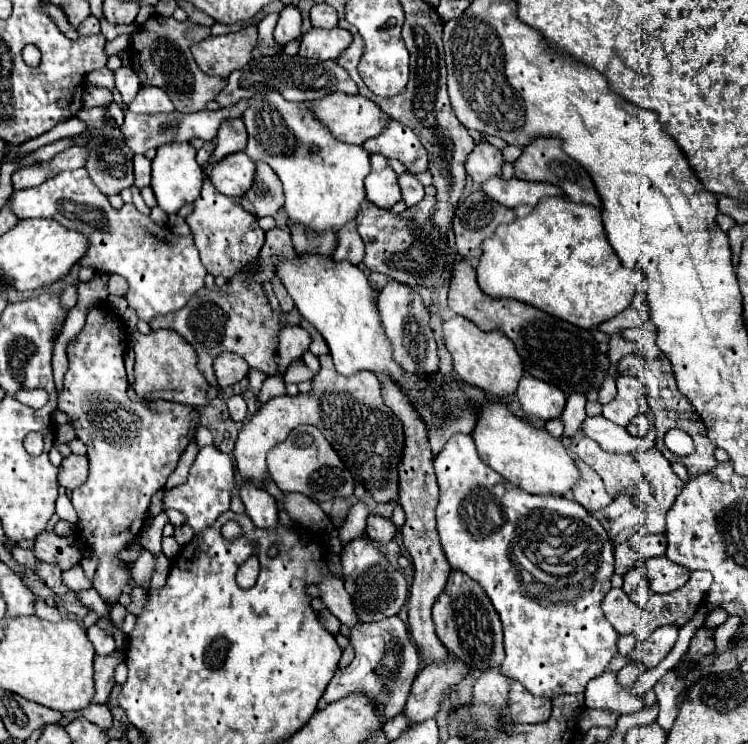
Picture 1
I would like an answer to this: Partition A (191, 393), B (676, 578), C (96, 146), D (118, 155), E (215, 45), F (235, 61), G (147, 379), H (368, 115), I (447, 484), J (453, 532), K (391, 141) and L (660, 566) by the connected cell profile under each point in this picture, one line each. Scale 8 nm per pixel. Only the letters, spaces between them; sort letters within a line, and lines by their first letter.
A G
B L
C D
E F
H
I J
K

